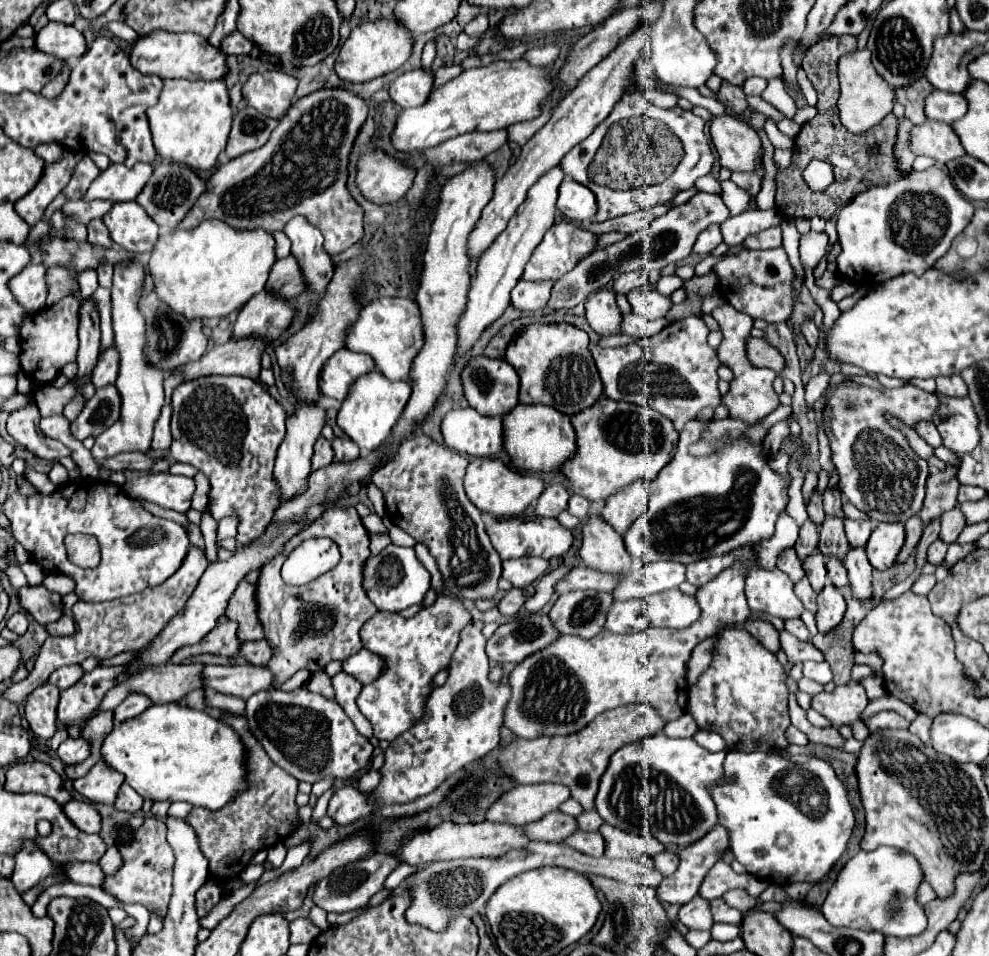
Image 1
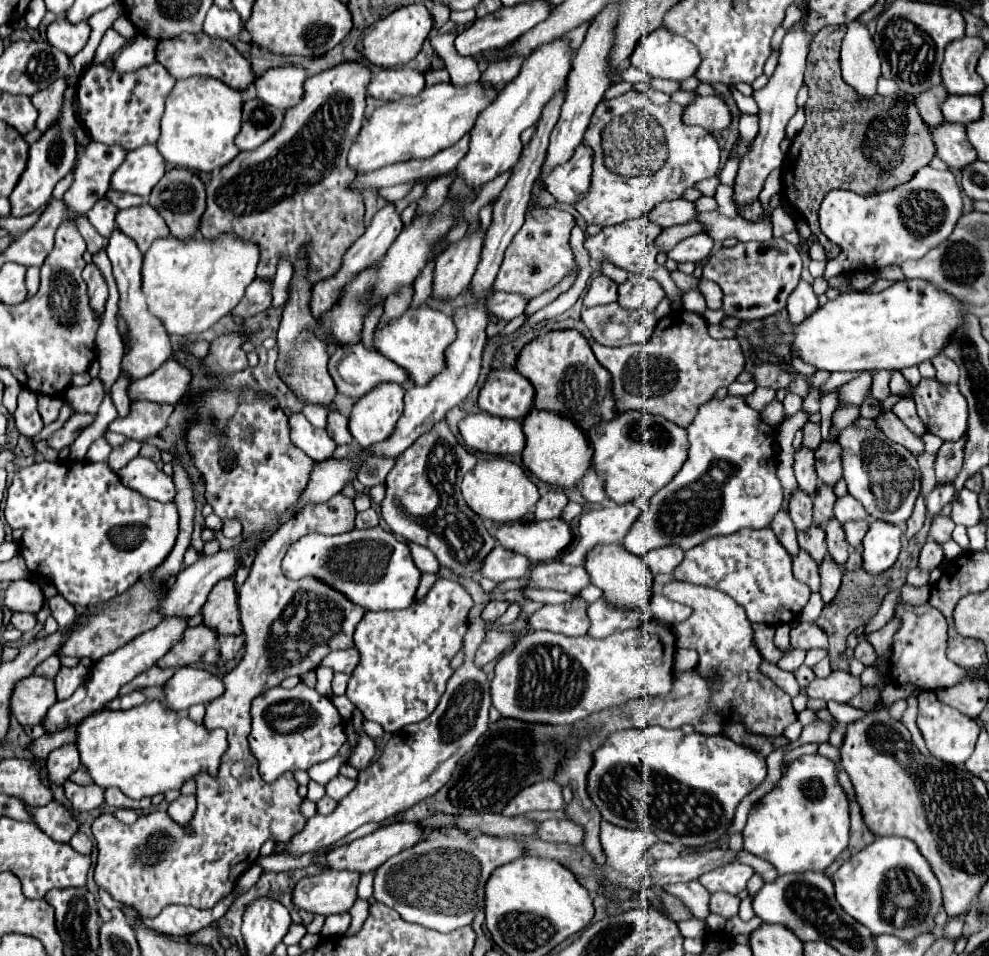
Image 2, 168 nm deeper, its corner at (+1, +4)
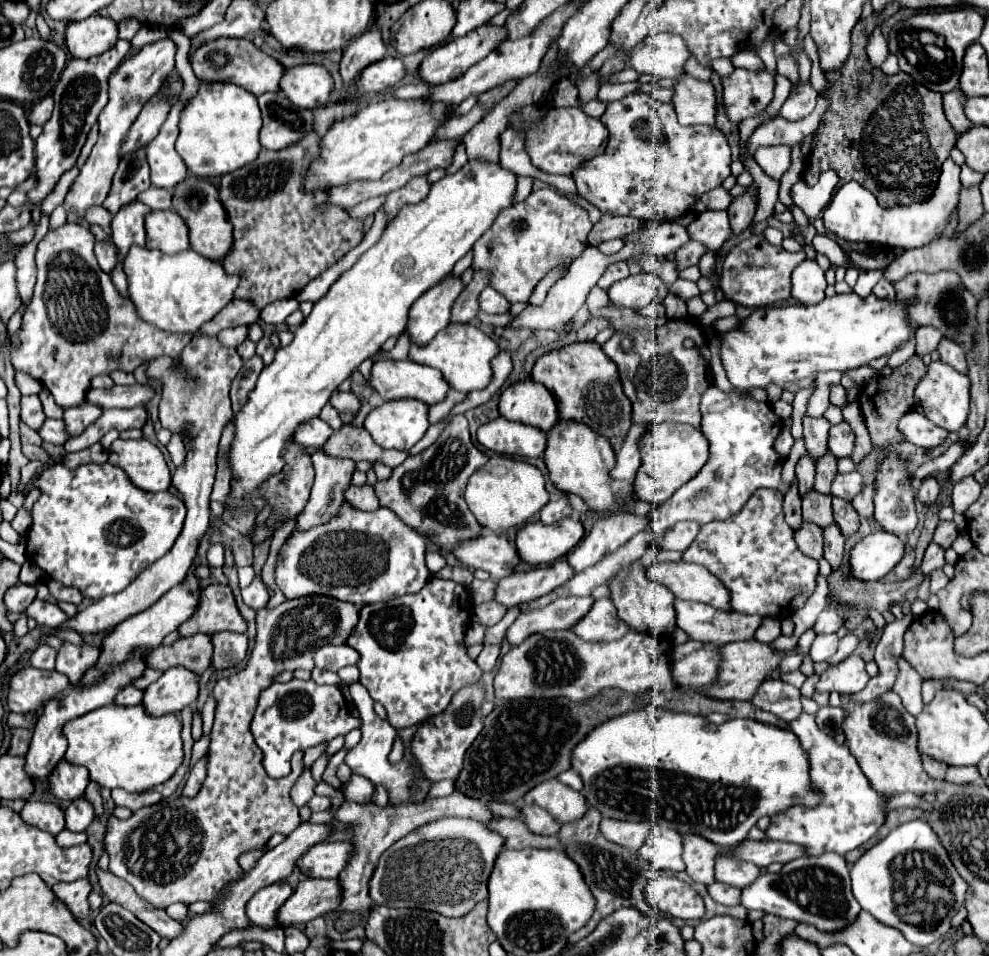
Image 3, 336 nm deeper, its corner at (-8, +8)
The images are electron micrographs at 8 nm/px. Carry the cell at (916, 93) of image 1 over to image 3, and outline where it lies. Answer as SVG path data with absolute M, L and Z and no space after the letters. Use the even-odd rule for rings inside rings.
M957 88L957 90L953 90L953 92L947 92L947 94L943 94L943 108L945 108L945 116L947 116L947 120L951 122L951 126L955 128L955 132L957 134L961 134L961 132L967 132L971 126L973 126L973 122L965 116L965 94Z

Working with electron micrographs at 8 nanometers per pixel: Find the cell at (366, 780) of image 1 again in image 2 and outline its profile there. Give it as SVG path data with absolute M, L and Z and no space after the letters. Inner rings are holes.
M336 776L326 784L326 796L334 798L334 800L342 800L346 794L352 792L352 788L356 786L356 780L352 778L344 778L344 776Z

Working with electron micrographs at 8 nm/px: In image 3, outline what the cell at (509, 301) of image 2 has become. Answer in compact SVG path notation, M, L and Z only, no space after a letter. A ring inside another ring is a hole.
M485 288L479 294L479 308L487 314L503 314L503 312L507 312L509 302L499 292L495 292L493 288Z

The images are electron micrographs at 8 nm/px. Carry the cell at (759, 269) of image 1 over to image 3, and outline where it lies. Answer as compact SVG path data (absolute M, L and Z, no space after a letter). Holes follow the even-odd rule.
M751 236L739 244L735 244L725 260L723 260L723 272L721 272L721 290L725 292L725 298L733 300L735 304L761 308L775 304L779 300L787 300L791 296L791 272L793 268L805 260L805 252L787 252L785 248L769 244L763 236Z

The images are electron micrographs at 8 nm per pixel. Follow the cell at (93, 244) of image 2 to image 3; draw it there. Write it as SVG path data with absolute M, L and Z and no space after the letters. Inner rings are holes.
M169 38L159 40L155 44L141 48L139 52L131 52L127 56L127 60L113 72L113 76L109 78L109 104L103 108L103 112L99 116L99 140L93 146L87 162L83 164L77 180L73 182L71 192L65 198L67 212L71 208L75 208L83 216L85 208L89 208L93 204L101 204L105 200L105 196L109 194L109 188L111 188L113 174L119 164L121 144L123 144L133 120L139 116L141 108L145 106L145 102L151 100L153 94L157 94L165 76L169 72L173 72L175 54L177 54L177 46L173 40L169 40Z

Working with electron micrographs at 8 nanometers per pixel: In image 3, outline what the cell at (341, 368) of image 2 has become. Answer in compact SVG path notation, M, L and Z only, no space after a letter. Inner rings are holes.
M379 360L379 362L373 364L371 376L373 376L375 390L381 394L381 398L385 402L413 398L413 400L421 400L421 402L433 406L433 404L443 402L445 396L447 396L447 392L449 392L449 388L451 388L437 368L423 366L423 364L417 364L413 360L403 360L403 362L397 362L397 360Z

